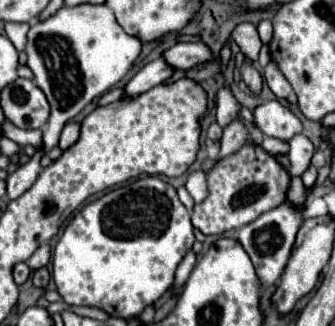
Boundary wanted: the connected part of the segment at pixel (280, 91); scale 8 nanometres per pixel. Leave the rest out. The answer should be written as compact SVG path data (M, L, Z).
M268 63L266 69L264 69L264 79L268 83L268 87L272 89L272 93L276 97L282 97L290 103L296 103L296 95L294 95L294 89L290 87L290 83L286 81L286 77L282 75L282 71L276 67L276 63Z

